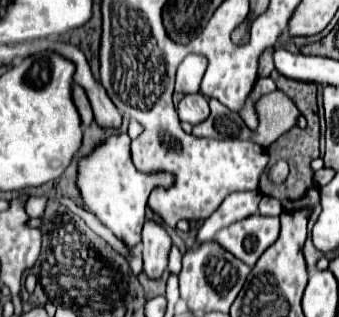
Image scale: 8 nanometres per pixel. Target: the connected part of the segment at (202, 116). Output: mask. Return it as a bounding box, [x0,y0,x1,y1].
[178,92,210,124]

